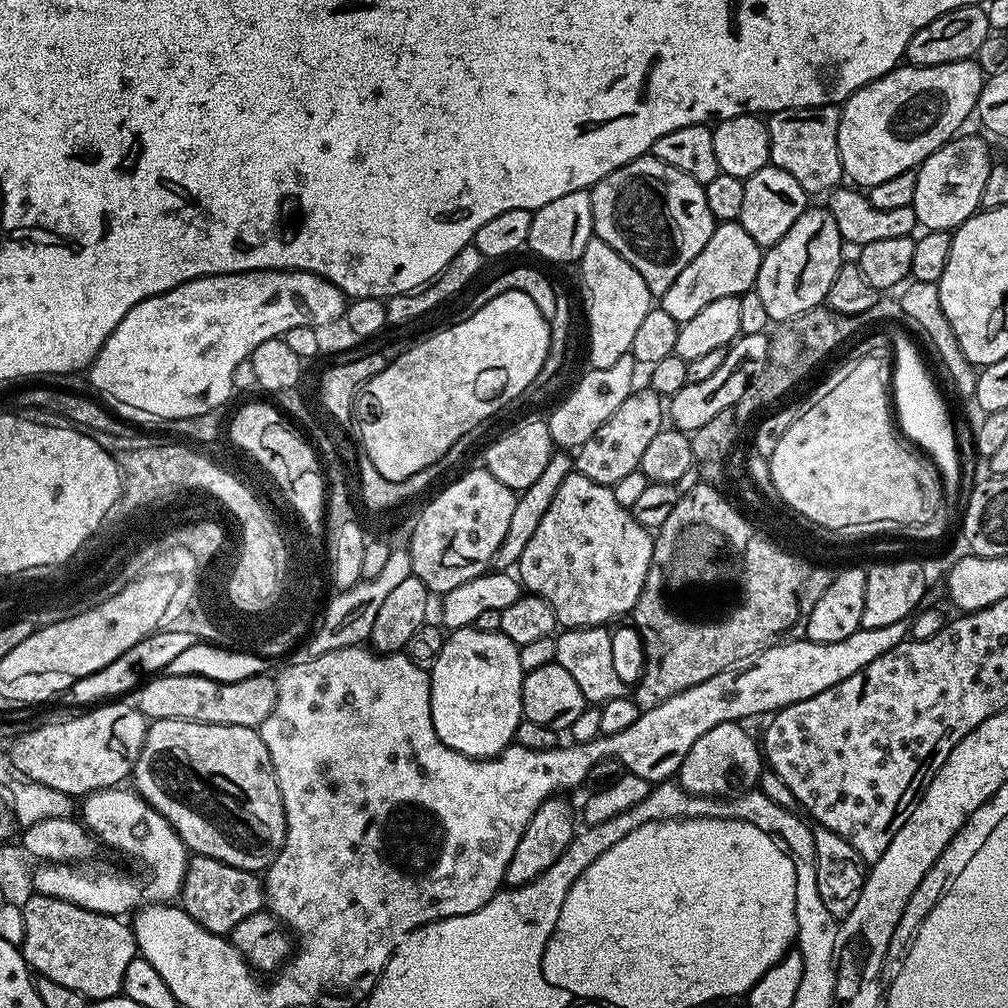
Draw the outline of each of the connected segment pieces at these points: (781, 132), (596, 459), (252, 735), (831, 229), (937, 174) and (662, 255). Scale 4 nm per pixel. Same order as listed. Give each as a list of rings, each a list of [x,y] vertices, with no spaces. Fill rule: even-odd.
[[[834,104],[817,108],[787,108],[773,112],[767,117],[768,137],[770,138],[771,167],[786,170],[790,178],[795,178],[798,186],[809,194],[827,194],[841,187],[845,179],[842,158],[838,154],[838,126],[840,108]]]
[[[644,386],[641,392],[640,389],[633,390],[626,402],[622,402],[622,406],[618,406],[618,410],[614,410],[614,414],[610,414],[610,418],[606,418],[598,430],[594,430],[591,438],[575,449],[575,471],[599,484],[616,485],[626,474],[639,469],[646,446],[665,424],[666,404],[660,393],[653,392],[648,386]]]
[[[153,720],[148,725],[138,762],[132,766],[130,780],[136,783],[134,791],[170,822],[189,853],[260,874],[282,850],[286,834],[282,794],[270,762],[270,750],[266,750],[266,742],[262,742],[257,729],[193,720]]]
[[[810,206],[802,218],[782,234],[780,241],[761,255],[754,290],[766,305],[769,321],[793,320],[798,314],[806,314],[827,301],[830,282],[834,282],[834,274],[838,274],[842,263],[840,247],[838,222],[834,222],[827,207]]]
[[[957,135],[947,140],[934,154],[930,154],[915,169],[916,185],[912,209],[916,223],[929,232],[952,232],[976,215],[980,208],[982,190],[994,160],[988,157],[988,148],[980,136]]]
[[[651,154],[639,156],[637,160],[606,174],[606,178],[593,184],[590,191],[595,239],[606,242],[615,252],[622,254],[622,258],[626,258],[626,262],[642,274],[646,286],[656,298],[664,296],[666,290],[674,286],[674,278],[678,278],[678,274],[682,274],[682,270],[686,270],[686,266],[702,254],[702,246],[710,242],[710,234],[717,226],[717,221],[710,214],[710,206],[706,206],[704,185]]]

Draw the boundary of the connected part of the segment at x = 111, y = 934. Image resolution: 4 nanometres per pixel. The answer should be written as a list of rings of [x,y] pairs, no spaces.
[[[35,894],[23,910],[26,938],[22,951],[25,962],[37,977],[45,976],[50,982],[78,990],[89,1002],[121,995],[126,966],[138,956],[132,929],[121,917],[86,910],[62,898]]]

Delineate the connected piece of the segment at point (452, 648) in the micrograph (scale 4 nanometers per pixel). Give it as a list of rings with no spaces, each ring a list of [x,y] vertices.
[[[474,626],[457,628],[447,633],[448,641],[440,648],[430,667],[430,710],[432,725],[438,738],[450,750],[475,760],[490,760],[508,749],[517,739],[516,731],[524,720],[522,682],[524,667],[520,661],[520,645],[510,642],[501,632],[483,632]]]

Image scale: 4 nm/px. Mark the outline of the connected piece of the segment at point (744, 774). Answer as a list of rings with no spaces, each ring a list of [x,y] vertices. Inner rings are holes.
[[[731,720],[706,730],[686,754],[678,773],[678,783],[692,796],[731,798],[757,787],[756,779],[762,768],[762,748],[743,723]]]

